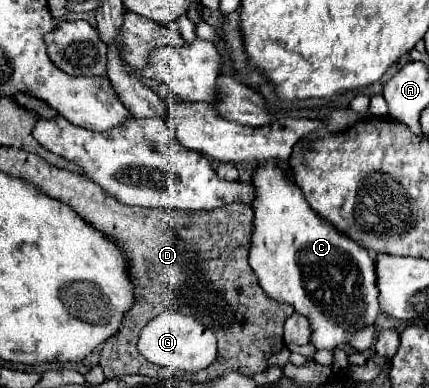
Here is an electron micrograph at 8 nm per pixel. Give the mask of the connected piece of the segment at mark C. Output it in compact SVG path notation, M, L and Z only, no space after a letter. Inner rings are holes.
M267 162L253 172L253 186L257 190L257 200L249 264L257 274L261 288L273 300L291 304L297 314L303 314L309 320L311 344L315 346L315 350L337 350L349 346L349 338L365 324L375 324L381 314L377 300L379 288L375 260L357 242L353 242L345 234L339 234L329 222L315 216L301 188L295 182L287 180L287 176L283 176L275 162Z

